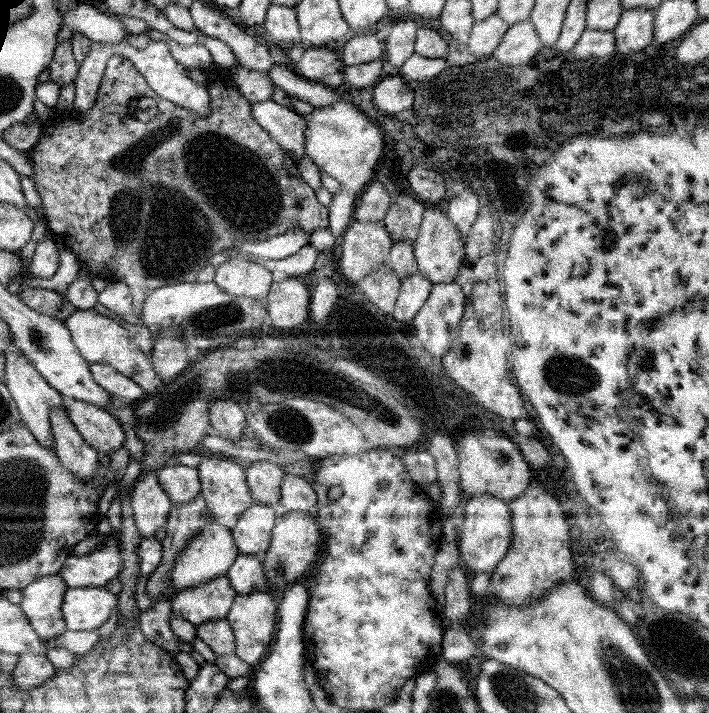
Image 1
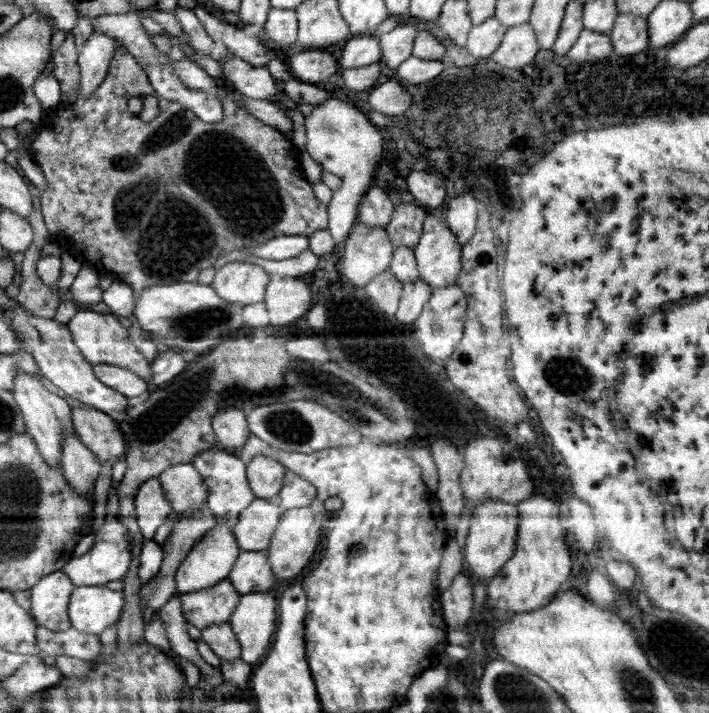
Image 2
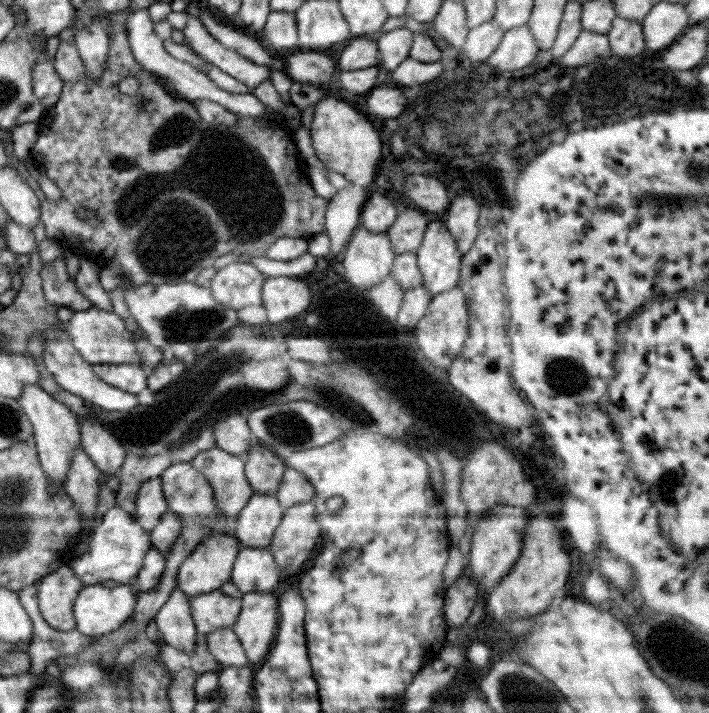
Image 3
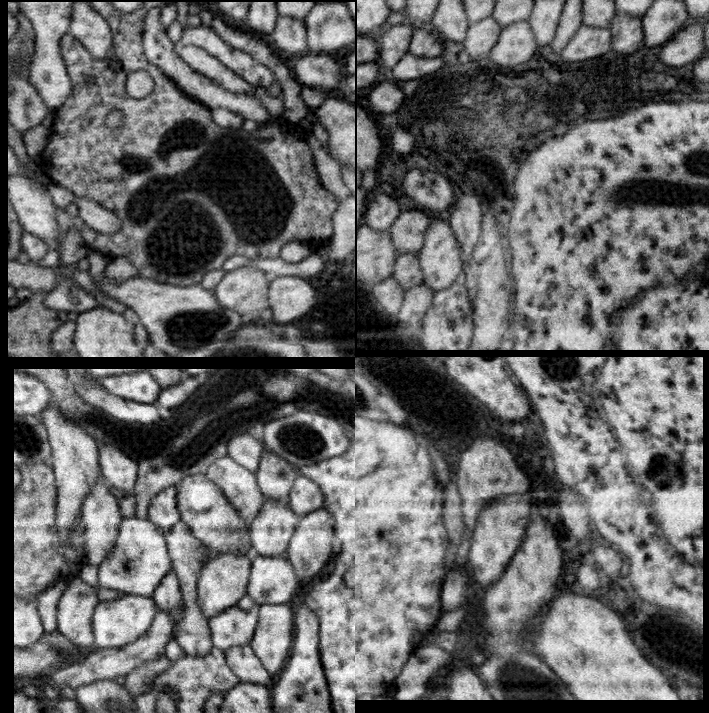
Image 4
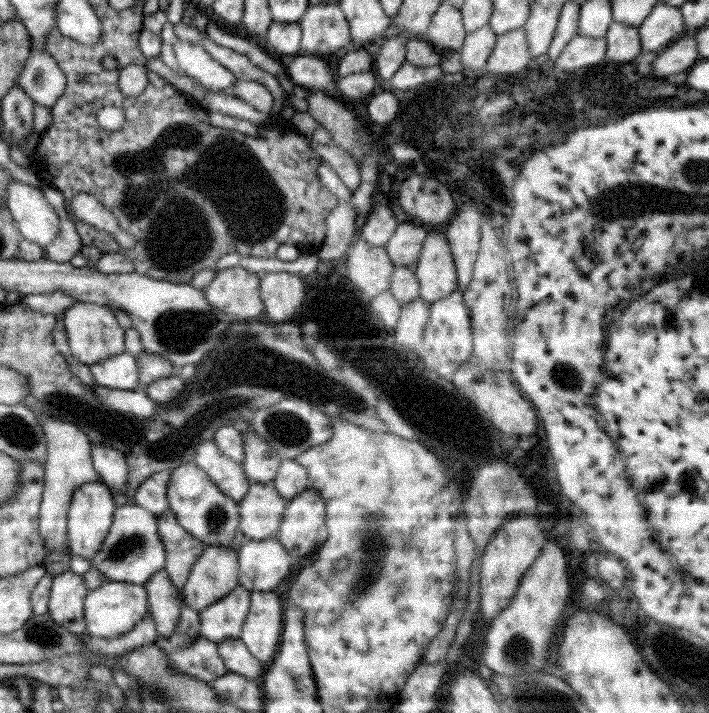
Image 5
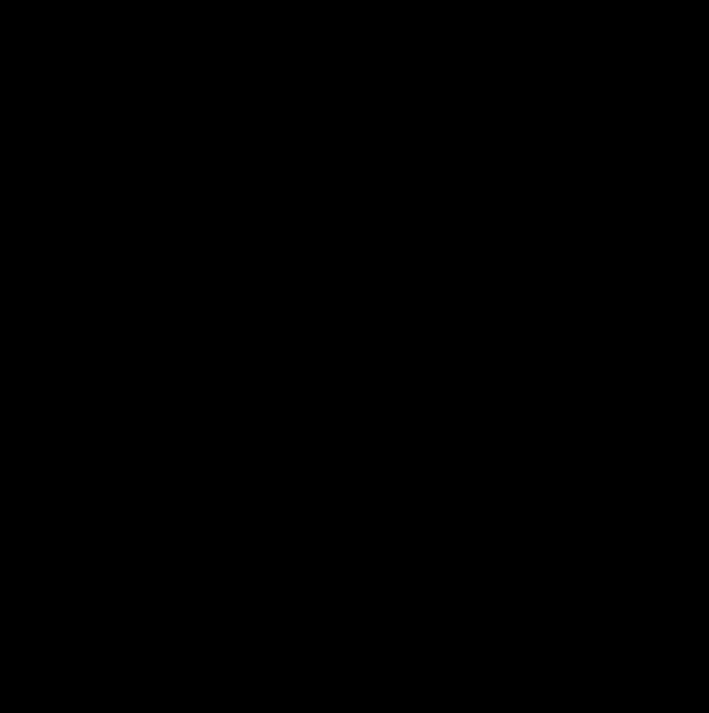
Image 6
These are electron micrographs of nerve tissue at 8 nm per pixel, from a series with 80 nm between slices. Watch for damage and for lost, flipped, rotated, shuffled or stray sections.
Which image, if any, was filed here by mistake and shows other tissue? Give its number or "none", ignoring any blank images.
none

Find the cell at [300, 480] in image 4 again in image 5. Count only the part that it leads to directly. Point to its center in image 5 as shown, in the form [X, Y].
[291, 479]

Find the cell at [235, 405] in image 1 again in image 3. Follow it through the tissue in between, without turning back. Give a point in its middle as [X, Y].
[233, 434]

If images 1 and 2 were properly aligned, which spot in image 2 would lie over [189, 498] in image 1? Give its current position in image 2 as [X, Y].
[189, 498]

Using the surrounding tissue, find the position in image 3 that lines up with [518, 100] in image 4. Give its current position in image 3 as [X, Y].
[516, 107]

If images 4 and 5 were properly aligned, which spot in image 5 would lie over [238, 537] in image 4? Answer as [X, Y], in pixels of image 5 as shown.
[225, 525]

